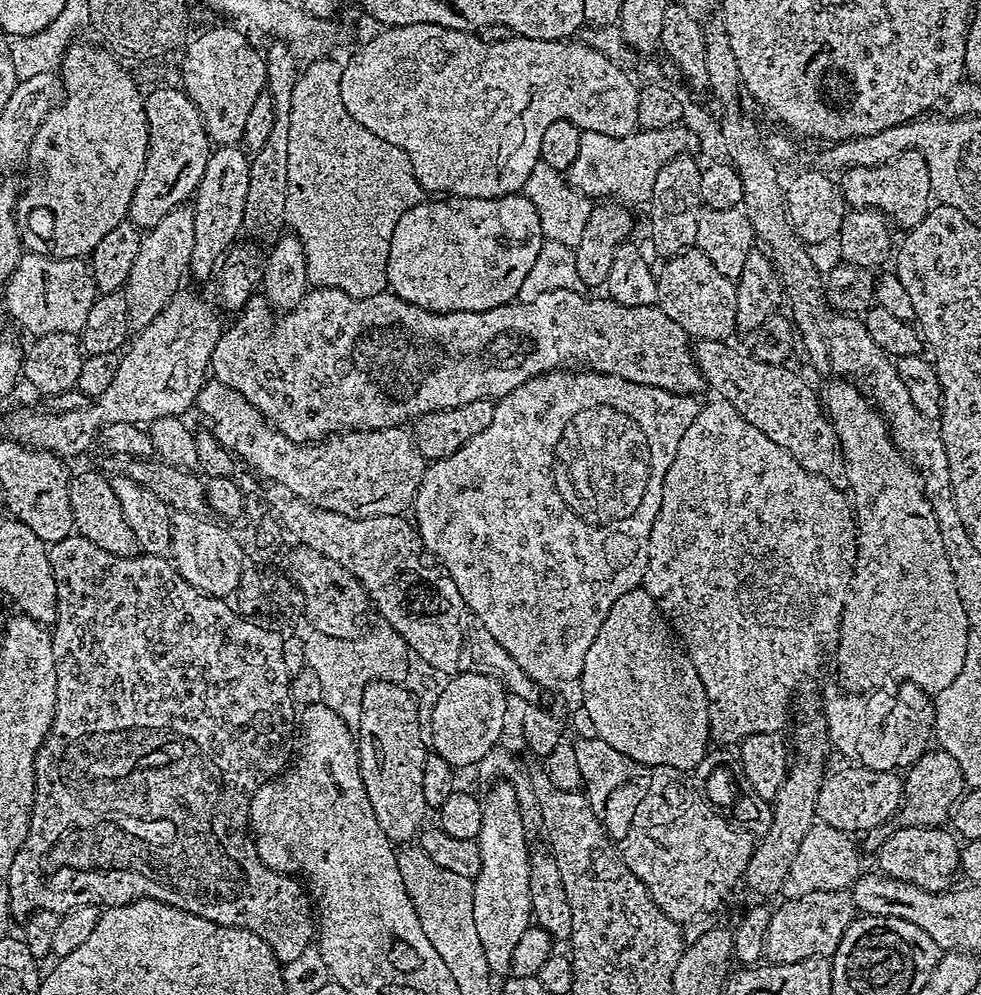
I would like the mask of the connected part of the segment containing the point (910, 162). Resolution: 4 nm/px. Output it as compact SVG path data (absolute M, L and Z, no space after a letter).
M915 150L901 152L878 166L845 169L841 176L844 177L838 180L840 193L844 195L849 209L869 208L874 212L883 212L889 221L897 220L904 230L916 228L918 222L926 218L934 200L928 167L922 154Z

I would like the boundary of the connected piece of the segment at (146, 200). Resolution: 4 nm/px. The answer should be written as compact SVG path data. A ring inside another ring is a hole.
M183 87L154 89L152 93L144 96L144 109L148 123L148 153L142 178L128 207L128 220L140 230L158 226L158 222L162 222L162 218L166 218L170 210L174 210L179 204L189 203L195 197L202 174L206 174L206 162L210 155L210 141L204 129L202 114L198 106L194 106L192 99L184 93Z

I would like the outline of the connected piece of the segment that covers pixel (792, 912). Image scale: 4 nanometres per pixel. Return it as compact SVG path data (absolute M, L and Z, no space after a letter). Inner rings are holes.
M848 890L815 892L796 900L785 899L783 903L780 909L777 907L772 913L764 943L764 956L770 964L793 964L802 962L802 958L815 956L831 958L838 950L838 942L842 942L842 934L846 934L858 912Z

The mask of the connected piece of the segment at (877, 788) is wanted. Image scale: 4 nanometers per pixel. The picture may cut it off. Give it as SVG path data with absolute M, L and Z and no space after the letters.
M861 766L844 768L841 772L825 775L818 790L816 814L819 823L834 826L849 834L867 834L876 827L889 823L904 803L904 782L895 771L868 769Z

